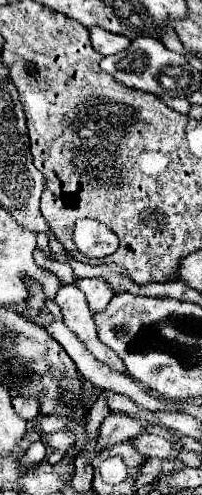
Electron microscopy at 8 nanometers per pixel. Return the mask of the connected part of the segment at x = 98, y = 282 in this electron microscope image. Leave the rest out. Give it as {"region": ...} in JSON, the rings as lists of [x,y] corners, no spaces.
{"region":[[[93,277],[93,279],[77,279],[75,285],[85,293],[87,297],[87,303],[89,303],[89,309],[95,313],[95,311],[101,311],[107,307],[107,303],[111,301],[111,297],[115,295],[115,291],[107,285],[105,279],[101,277]]]}

